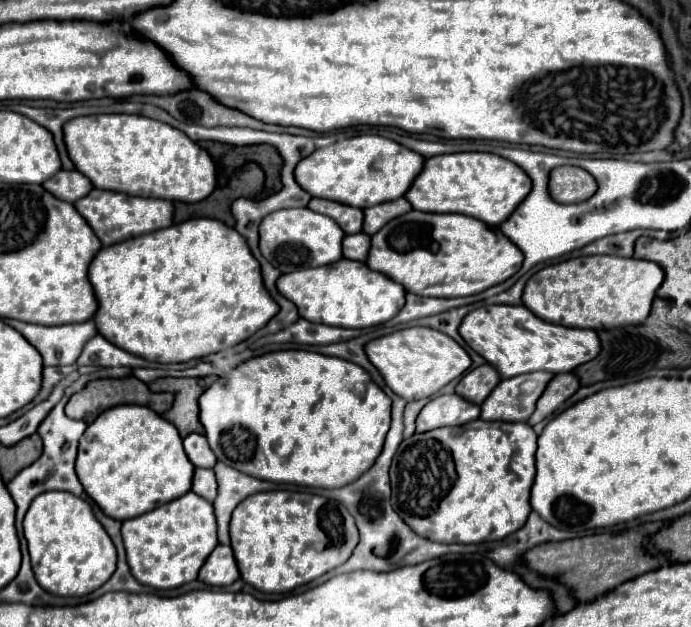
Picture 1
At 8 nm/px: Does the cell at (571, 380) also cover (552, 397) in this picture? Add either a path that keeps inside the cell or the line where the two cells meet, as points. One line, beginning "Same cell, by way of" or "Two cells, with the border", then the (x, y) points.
Same cell, by way of (550, 392)

